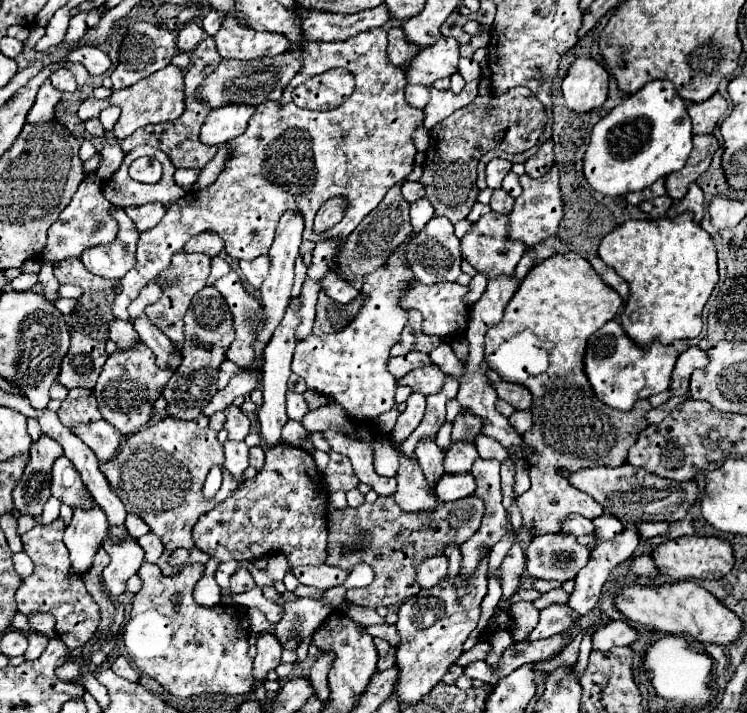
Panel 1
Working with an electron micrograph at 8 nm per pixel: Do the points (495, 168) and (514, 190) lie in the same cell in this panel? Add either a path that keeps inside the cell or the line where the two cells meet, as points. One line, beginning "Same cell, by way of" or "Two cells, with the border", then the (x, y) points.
Two cells, with the border (501, 188), (503, 178), (505, 178), (505, 176), (511, 171)

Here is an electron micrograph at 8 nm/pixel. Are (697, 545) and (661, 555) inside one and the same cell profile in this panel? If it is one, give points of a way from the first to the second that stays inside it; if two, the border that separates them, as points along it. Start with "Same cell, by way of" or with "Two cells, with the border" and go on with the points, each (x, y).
Same cell, by way of (679, 549)

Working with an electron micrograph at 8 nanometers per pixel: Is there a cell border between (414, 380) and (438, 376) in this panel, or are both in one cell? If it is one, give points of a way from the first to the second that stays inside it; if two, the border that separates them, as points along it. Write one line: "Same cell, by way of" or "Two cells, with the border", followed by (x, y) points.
Same cell, by way of (426, 379)

